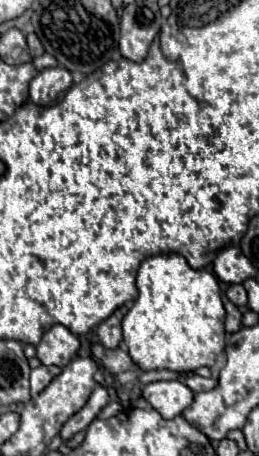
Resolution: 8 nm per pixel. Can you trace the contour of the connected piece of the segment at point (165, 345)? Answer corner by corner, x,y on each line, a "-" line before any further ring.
161,253
161,255
155,255
155,257
147,257
141,263
141,267
137,271
137,291
139,291
139,297
135,299
135,303
129,309
129,313
123,317
123,341
127,343
129,355
141,367
141,371
171,369
171,371
177,371
179,373
179,371
191,371
191,369
197,369
197,367
211,367
217,361
217,357
225,349
225,307
223,307
223,301
221,301
219,281
217,281
217,277
211,271
189,267
189,263
185,261
185,257
179,255
179,253

